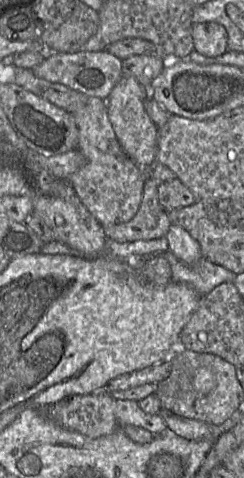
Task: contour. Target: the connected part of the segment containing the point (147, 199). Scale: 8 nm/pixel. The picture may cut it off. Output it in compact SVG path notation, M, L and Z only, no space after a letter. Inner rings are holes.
M149 178L145 180L136 215L125 223L103 225L108 239L133 242L165 237L172 223L168 211L159 202L157 187L157 181Z

